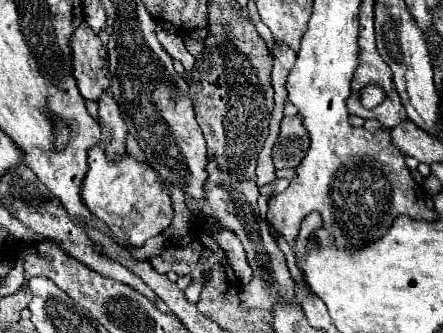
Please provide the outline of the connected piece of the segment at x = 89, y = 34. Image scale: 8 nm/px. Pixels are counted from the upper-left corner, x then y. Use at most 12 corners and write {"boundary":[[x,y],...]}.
{"boundary":[[86,23],[70,47],[80,93],[110,89],[108,53]]}

